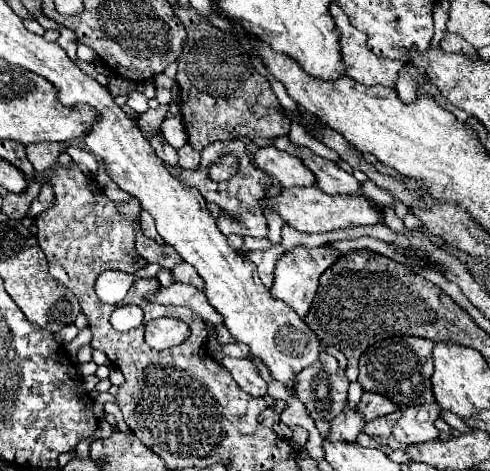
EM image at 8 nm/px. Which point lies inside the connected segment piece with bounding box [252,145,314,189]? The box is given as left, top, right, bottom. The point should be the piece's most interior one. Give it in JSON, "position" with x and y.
{"position":[288,170]}

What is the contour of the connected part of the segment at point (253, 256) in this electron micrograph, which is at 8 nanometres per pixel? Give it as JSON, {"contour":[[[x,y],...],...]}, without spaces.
{"contour":[[[270,247],[268,251],[250,251],[248,255],[244,255],[244,259],[252,261],[256,267],[258,267],[258,275],[262,279],[262,283],[270,289],[272,287],[272,281],[274,281],[274,269],[276,269],[276,263],[280,259],[280,255],[284,255],[286,251],[282,247]]]}

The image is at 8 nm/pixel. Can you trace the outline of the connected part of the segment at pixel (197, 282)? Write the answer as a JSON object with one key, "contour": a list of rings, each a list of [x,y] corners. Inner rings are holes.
{"contour":[[[178,263],[178,265],[174,265],[172,269],[170,269],[170,273],[172,273],[172,277],[174,277],[174,281],[180,281],[180,283],[188,283],[188,285],[194,285],[194,287],[198,287],[198,289],[202,289],[202,279],[196,275],[196,269],[192,267],[192,265],[188,265],[188,263]]]}

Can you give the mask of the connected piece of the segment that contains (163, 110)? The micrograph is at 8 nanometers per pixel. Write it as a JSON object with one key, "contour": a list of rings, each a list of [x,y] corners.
{"contour":[[[160,105],[158,109],[148,109],[144,115],[138,119],[138,129],[144,133],[146,139],[152,139],[158,131],[168,113],[168,105]]]}

